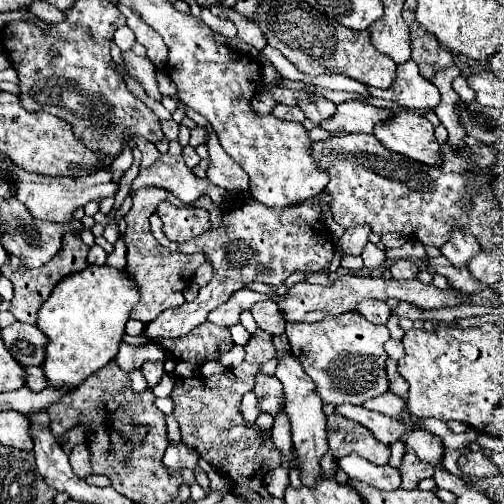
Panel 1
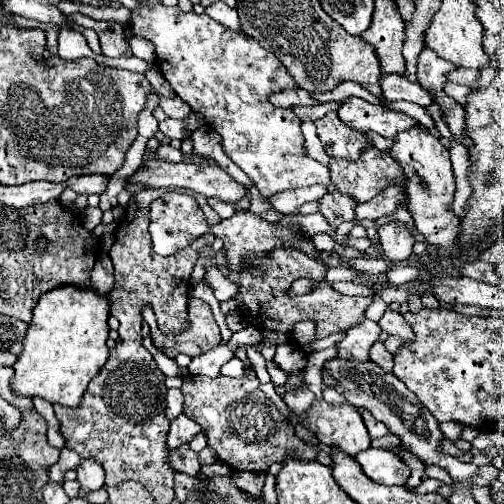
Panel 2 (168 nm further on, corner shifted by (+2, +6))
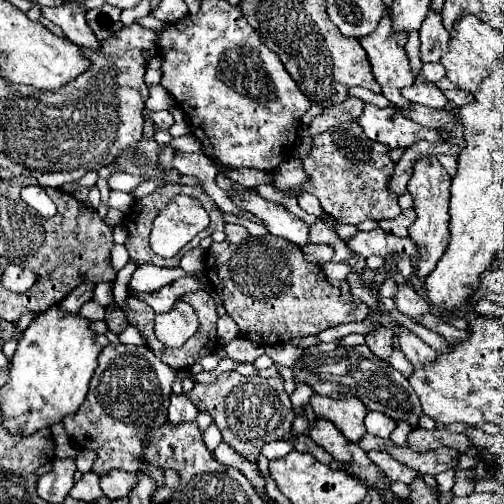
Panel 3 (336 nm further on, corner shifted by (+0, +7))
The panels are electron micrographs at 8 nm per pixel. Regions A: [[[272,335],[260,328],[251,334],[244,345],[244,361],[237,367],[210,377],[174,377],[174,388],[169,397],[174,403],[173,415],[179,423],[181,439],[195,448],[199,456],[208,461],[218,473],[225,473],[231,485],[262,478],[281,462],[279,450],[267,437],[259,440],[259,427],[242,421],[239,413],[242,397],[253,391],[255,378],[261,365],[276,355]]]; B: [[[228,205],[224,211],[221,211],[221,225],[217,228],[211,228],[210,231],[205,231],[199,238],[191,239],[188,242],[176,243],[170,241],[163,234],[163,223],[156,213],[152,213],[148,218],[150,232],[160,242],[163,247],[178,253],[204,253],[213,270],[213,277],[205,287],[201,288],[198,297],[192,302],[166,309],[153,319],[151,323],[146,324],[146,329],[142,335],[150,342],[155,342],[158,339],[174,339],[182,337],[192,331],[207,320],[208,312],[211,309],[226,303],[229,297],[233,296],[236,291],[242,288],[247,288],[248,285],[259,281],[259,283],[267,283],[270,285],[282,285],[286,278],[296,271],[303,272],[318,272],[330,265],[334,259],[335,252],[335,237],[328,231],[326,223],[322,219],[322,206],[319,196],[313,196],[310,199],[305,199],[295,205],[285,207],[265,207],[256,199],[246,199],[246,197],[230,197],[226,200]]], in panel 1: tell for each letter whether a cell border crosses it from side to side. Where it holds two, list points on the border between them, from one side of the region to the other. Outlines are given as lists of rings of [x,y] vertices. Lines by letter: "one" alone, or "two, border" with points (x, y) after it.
A: one
B: one

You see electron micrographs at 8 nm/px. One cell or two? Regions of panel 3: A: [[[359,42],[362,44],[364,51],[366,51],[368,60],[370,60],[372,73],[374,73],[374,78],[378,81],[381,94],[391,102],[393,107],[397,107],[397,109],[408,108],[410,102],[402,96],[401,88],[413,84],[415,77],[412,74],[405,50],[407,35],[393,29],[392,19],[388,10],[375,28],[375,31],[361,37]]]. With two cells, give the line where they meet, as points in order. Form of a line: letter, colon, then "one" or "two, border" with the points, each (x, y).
A: one

